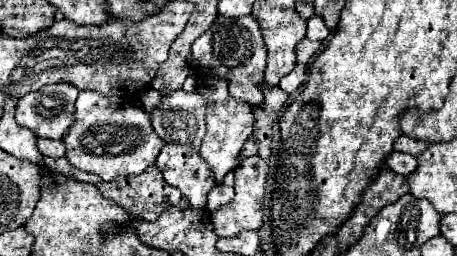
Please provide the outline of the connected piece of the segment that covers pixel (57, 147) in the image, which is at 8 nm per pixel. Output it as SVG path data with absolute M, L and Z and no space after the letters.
M38 139L38 149L44 157L64 157L66 155L66 145L62 139Z

